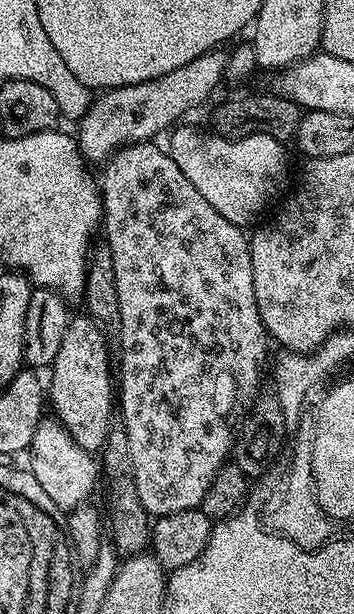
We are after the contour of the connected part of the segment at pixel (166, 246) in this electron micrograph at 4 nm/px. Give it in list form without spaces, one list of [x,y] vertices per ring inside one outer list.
[[[144,142],[142,144],[127,144],[124,148],[120,148],[118,152],[112,155],[111,159],[106,161],[105,167],[102,169],[103,180],[101,176],[101,195],[103,198],[103,219],[101,221],[102,235],[107,235],[105,240],[106,247],[111,251],[113,258],[113,274],[117,278],[117,302],[119,303],[119,330],[117,339],[119,339],[119,352],[117,348],[117,408],[121,413],[121,419],[125,426],[125,434],[129,438],[129,454],[131,455],[131,476],[135,479],[135,489],[137,490],[137,498],[141,498],[141,506],[147,512],[148,517],[158,518],[160,516],[168,516],[169,514],[181,514],[181,510],[193,510],[199,508],[203,503],[205,494],[209,490],[209,486],[213,482],[213,478],[224,464],[228,463],[229,457],[233,452],[233,428],[231,432],[231,415],[235,412],[235,399],[239,396],[239,379],[242,376],[251,376],[263,363],[267,360],[267,344],[269,345],[269,337],[267,335],[267,327],[261,322],[261,314],[257,310],[257,298],[253,290],[253,262],[251,261],[251,241],[248,233],[244,229],[238,228],[233,222],[229,222],[229,218],[221,218],[221,214],[217,214],[217,210],[213,210],[213,206],[209,206],[209,202],[205,202],[205,198],[197,191],[197,186],[193,186],[193,182],[189,182],[189,178],[185,178],[185,174],[181,174],[181,170],[177,166],[175,159],[171,157],[170,151],[158,148],[158,143]]]

